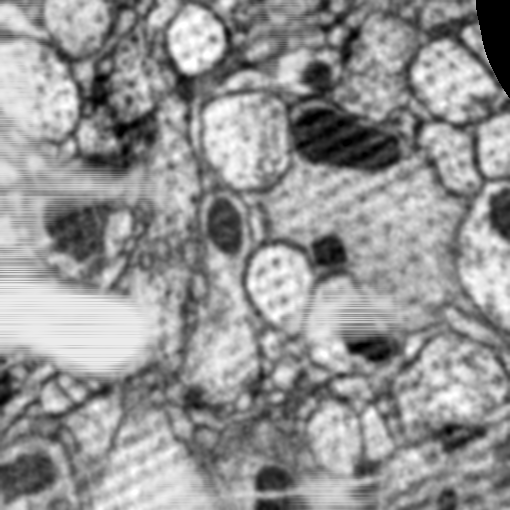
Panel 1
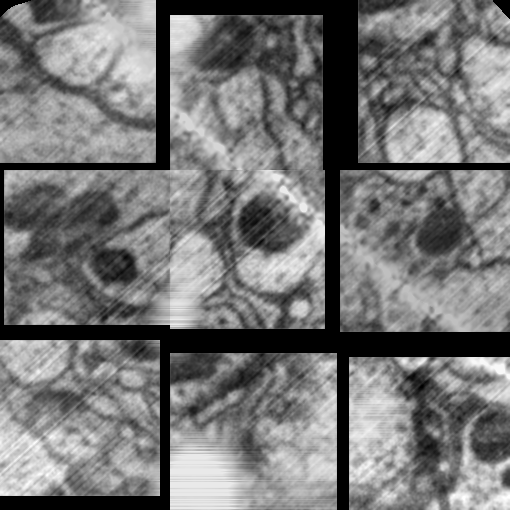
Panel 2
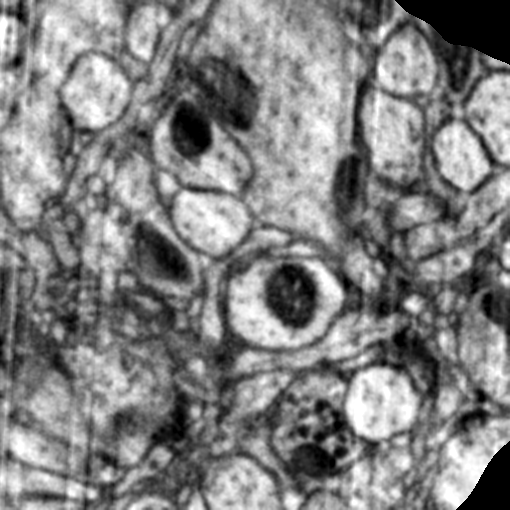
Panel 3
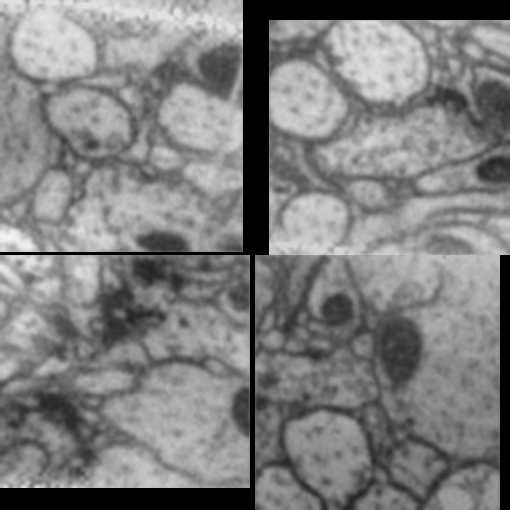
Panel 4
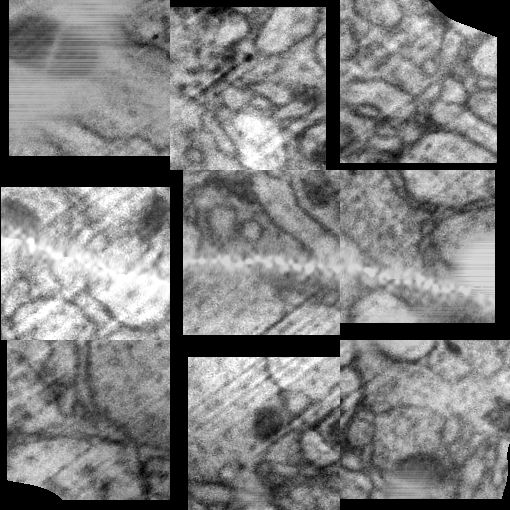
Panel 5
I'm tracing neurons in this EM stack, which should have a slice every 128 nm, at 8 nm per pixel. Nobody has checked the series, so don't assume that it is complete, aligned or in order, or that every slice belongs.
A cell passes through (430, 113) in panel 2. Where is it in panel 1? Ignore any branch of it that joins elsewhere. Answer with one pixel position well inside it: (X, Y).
(196, 42)

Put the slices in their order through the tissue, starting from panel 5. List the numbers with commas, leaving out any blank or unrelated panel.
5, 4, 1, 3, 2

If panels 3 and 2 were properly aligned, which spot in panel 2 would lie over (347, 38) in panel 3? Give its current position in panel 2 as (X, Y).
(41, 103)

